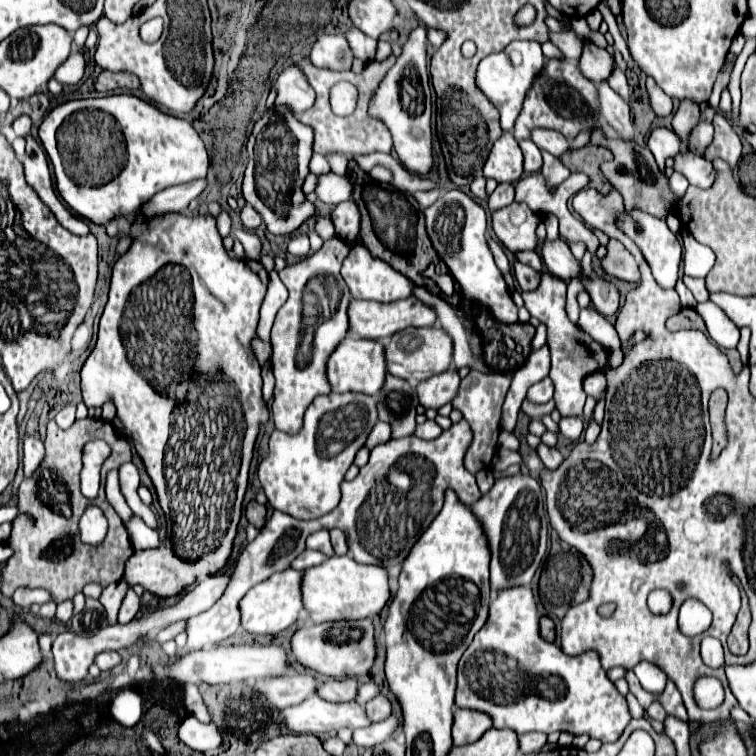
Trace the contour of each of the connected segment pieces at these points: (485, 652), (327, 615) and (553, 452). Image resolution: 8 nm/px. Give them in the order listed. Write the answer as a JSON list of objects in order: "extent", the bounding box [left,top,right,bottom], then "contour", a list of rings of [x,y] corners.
[{"extent":[456,588,630,742],"contour":[[[508,588],[494,596],[486,624],[474,636],[470,648],[460,660],[456,706],[484,712],[492,718],[494,728],[508,728],[518,736],[526,732],[570,732],[588,734],[600,742],[616,742],[630,722],[626,698],[606,678],[594,652],[586,652],[586,656],[566,656],[556,644],[548,644],[540,638],[538,610],[530,588]]]},{"extent":[302,556,390,624],"contour":[[[330,556],[318,566],[310,566],[302,572],[302,604],[310,614],[310,620],[314,624],[326,622],[326,620],[358,620],[358,618],[370,618],[376,616],[386,602],[390,600],[390,588],[388,588],[388,572],[380,566],[366,566],[354,562],[350,556]]]},{"extent":[536,444,564,470],"contour":[[[538,444],[538,448],[536,448],[536,452],[538,452],[538,456],[540,456],[540,460],[544,462],[544,466],[546,468],[550,468],[550,470],[554,470],[554,468],[558,468],[558,464],[564,460],[562,458],[562,454],[556,450],[556,448],[550,448],[550,446],[546,446],[546,444]]]}]

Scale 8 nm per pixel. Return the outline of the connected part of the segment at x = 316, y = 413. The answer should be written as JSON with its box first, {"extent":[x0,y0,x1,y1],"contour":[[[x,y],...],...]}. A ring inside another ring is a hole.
{"extent":[258,392,376,520],"contour":[[[354,392],[318,396],[306,410],[298,434],[290,436],[274,430],[270,436],[270,452],[258,466],[268,504],[302,520],[334,510],[340,502],[340,482],[376,422],[376,400],[370,396]]]}

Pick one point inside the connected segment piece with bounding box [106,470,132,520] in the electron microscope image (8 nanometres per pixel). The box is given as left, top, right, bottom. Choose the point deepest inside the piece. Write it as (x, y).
(113, 493)

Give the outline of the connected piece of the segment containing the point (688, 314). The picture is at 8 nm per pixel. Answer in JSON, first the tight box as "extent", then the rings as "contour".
{"extent":[668,308,708,335],"contour":[[[682,308],[676,316],[672,316],[672,318],[668,320],[668,328],[670,328],[670,330],[680,330],[680,328],[698,328],[698,330],[702,330],[702,332],[708,335],[702,316],[700,316],[696,310],[692,310],[692,308]]]}

